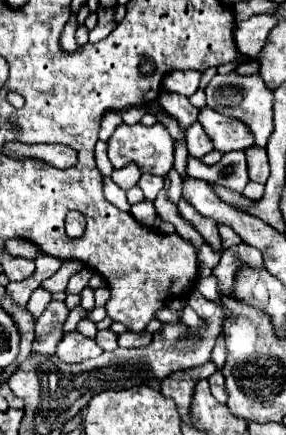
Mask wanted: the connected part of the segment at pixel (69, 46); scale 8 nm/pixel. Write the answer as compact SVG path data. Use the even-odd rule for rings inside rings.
M73 16L73 18L69 18L69 22L65 24L65 30L63 30L61 38L59 38L61 50L63 50L65 54L73 54L73 52L77 50L77 42L75 42L75 30L77 30L77 20L75 20L75 16Z

